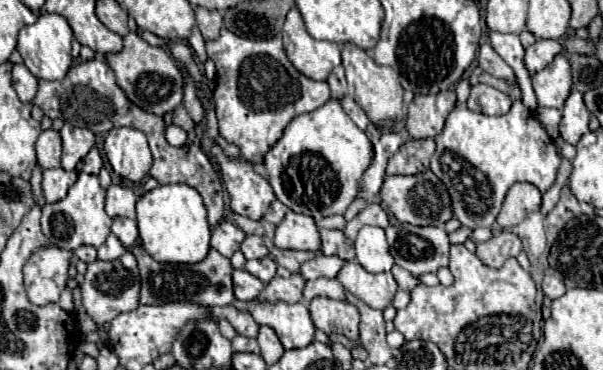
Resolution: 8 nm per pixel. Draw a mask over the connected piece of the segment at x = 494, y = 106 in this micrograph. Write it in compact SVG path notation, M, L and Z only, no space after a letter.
M477 84L471 88L471 94L469 94L469 100L467 100L467 108L473 110L473 112L479 112L479 114L487 114L487 116L501 116L501 114L507 114L509 108L511 108L511 98L489 86L489 84Z

